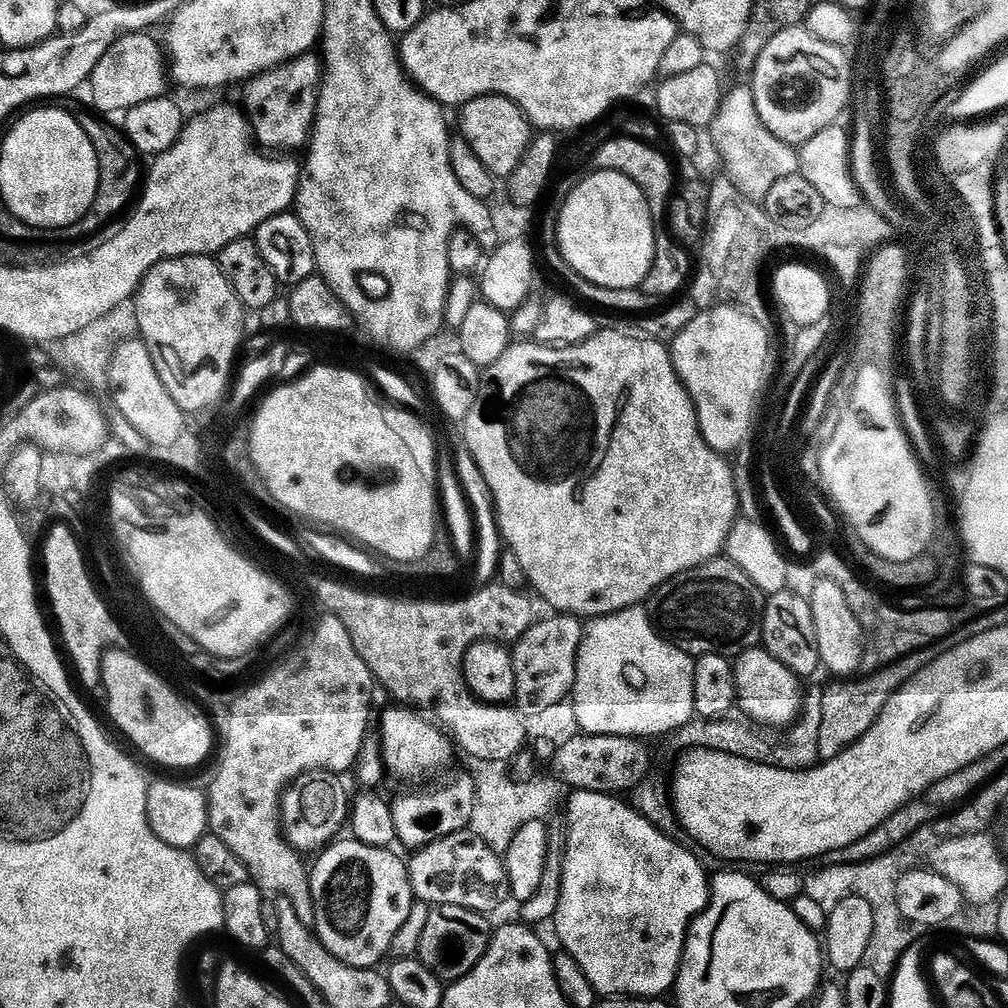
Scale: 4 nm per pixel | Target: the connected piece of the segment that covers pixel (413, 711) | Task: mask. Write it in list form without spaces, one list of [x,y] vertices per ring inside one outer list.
[[[396,707],[400,708],[386,709],[384,717],[380,720],[378,739],[383,752],[385,769],[396,768],[397,774],[402,779],[412,780],[415,776],[426,775],[428,768],[446,767],[452,760],[452,750],[454,752],[454,744],[448,733],[415,707]]]

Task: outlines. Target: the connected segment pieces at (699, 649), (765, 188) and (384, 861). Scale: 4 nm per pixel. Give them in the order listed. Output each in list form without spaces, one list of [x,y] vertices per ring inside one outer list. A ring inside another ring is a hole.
[[[708,560],[670,578],[652,593],[646,604],[657,632],[695,658],[714,654],[735,658],[761,643],[766,596],[734,561]]]
[[[747,83],[740,84],[737,88],[729,87],[724,93],[724,100],[720,104],[718,114],[714,118],[710,129],[712,140],[716,143],[716,148],[720,151],[720,160],[724,163],[727,179],[741,192],[748,200],[757,202],[763,201],[766,194],[770,194],[770,186],[778,182],[778,178],[797,175],[800,167],[800,158],[797,149],[793,145],[782,142],[762,122],[758,114],[758,106],[754,102],[754,94]]]
[[[340,838],[325,847],[315,857],[316,865],[311,865],[310,879],[316,911],[314,931],[326,946],[326,950],[334,954],[334,958],[355,968],[376,968],[379,960],[391,953],[394,934],[402,930],[402,922],[406,922],[412,909],[414,897],[408,877],[408,866],[394,853],[392,848],[375,848],[351,838]]]

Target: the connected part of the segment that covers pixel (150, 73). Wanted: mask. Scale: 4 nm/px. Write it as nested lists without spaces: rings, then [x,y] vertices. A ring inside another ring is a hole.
[[[135,32],[126,38],[118,38],[106,54],[102,54],[102,62],[94,66],[94,74],[90,81],[92,88],[92,104],[97,113],[117,112],[123,114],[129,108],[142,102],[157,100],[170,88],[170,72],[166,67],[166,52],[148,32]]]

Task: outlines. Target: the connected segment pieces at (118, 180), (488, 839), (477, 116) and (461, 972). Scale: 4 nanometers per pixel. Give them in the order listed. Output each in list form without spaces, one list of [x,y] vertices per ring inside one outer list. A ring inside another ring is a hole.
[[[96,114],[91,115],[81,115],[79,122],[82,130],[86,130],[86,138],[90,138],[90,142],[98,154],[98,170],[100,171],[98,194],[94,194],[94,202],[90,206],[90,210],[86,210],[86,214],[82,214],[82,218],[78,222],[74,222],[70,227],[63,229],[63,239],[68,242],[80,242],[85,238],[92,238],[88,236],[94,235],[103,224],[110,223],[128,203],[130,203],[129,205],[133,203],[134,197],[142,184],[142,168],[140,172],[142,160],[136,151],[136,147],[129,142],[128,137],[119,127],[111,128],[104,121],[107,119]]]
[[[504,762],[479,763],[477,769],[477,772],[474,772],[476,784],[475,806],[468,828],[469,831],[472,831],[482,838],[495,852],[503,854],[508,851],[511,842],[514,840],[514,835],[517,834],[518,830],[526,825],[527,822],[547,821],[549,819],[548,816],[553,812],[556,798],[560,792],[558,788],[559,783],[555,779],[552,779],[552,781],[542,778],[539,781],[520,780],[514,784],[514,780],[508,772],[508,770],[510,770],[509,763]]]
[[[490,95],[474,98],[463,105],[460,114],[459,131],[464,140],[470,142],[474,154],[482,158],[486,170],[493,172],[497,178],[507,178],[522,162],[523,155],[534,137],[534,129],[524,117],[524,111],[504,96]]]
[[[436,906],[429,911],[426,930],[422,930],[422,942],[418,958],[439,980],[451,982],[466,978],[486,954],[494,935],[494,924],[483,912],[466,910],[462,906]]]

